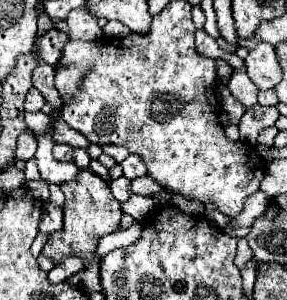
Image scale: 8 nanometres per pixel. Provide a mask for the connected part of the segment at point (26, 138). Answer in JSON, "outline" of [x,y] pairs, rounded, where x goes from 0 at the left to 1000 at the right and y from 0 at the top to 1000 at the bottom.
{"outline":[[[77,443],[56,477],[56,530],[98,537],[105,523],[118,523],[118,510],[125,510],[125,457]]]}

